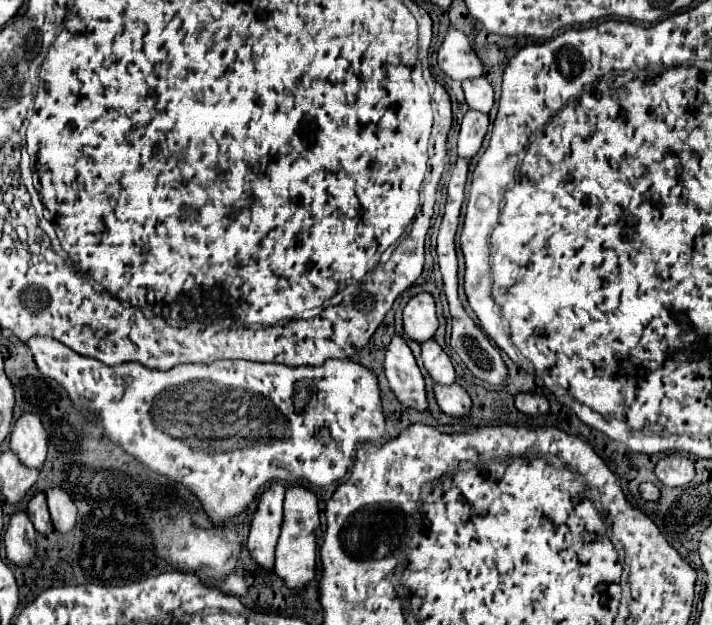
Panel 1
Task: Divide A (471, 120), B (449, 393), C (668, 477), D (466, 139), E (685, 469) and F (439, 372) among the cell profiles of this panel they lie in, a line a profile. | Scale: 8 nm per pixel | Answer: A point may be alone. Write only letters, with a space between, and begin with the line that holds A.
A D
B
C E
F

